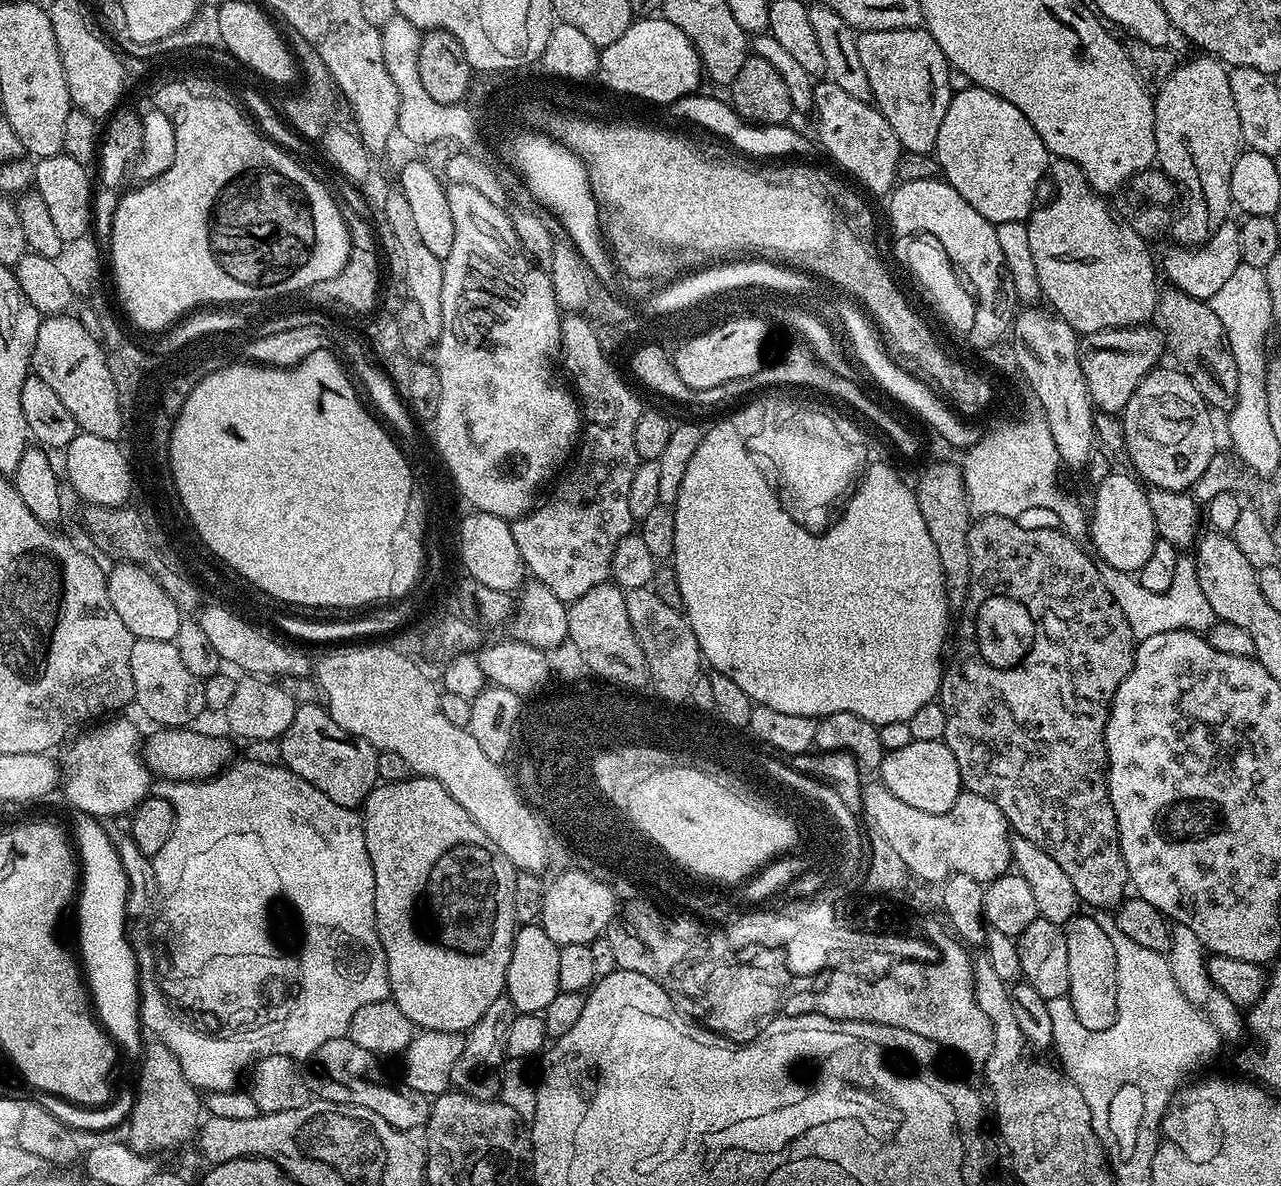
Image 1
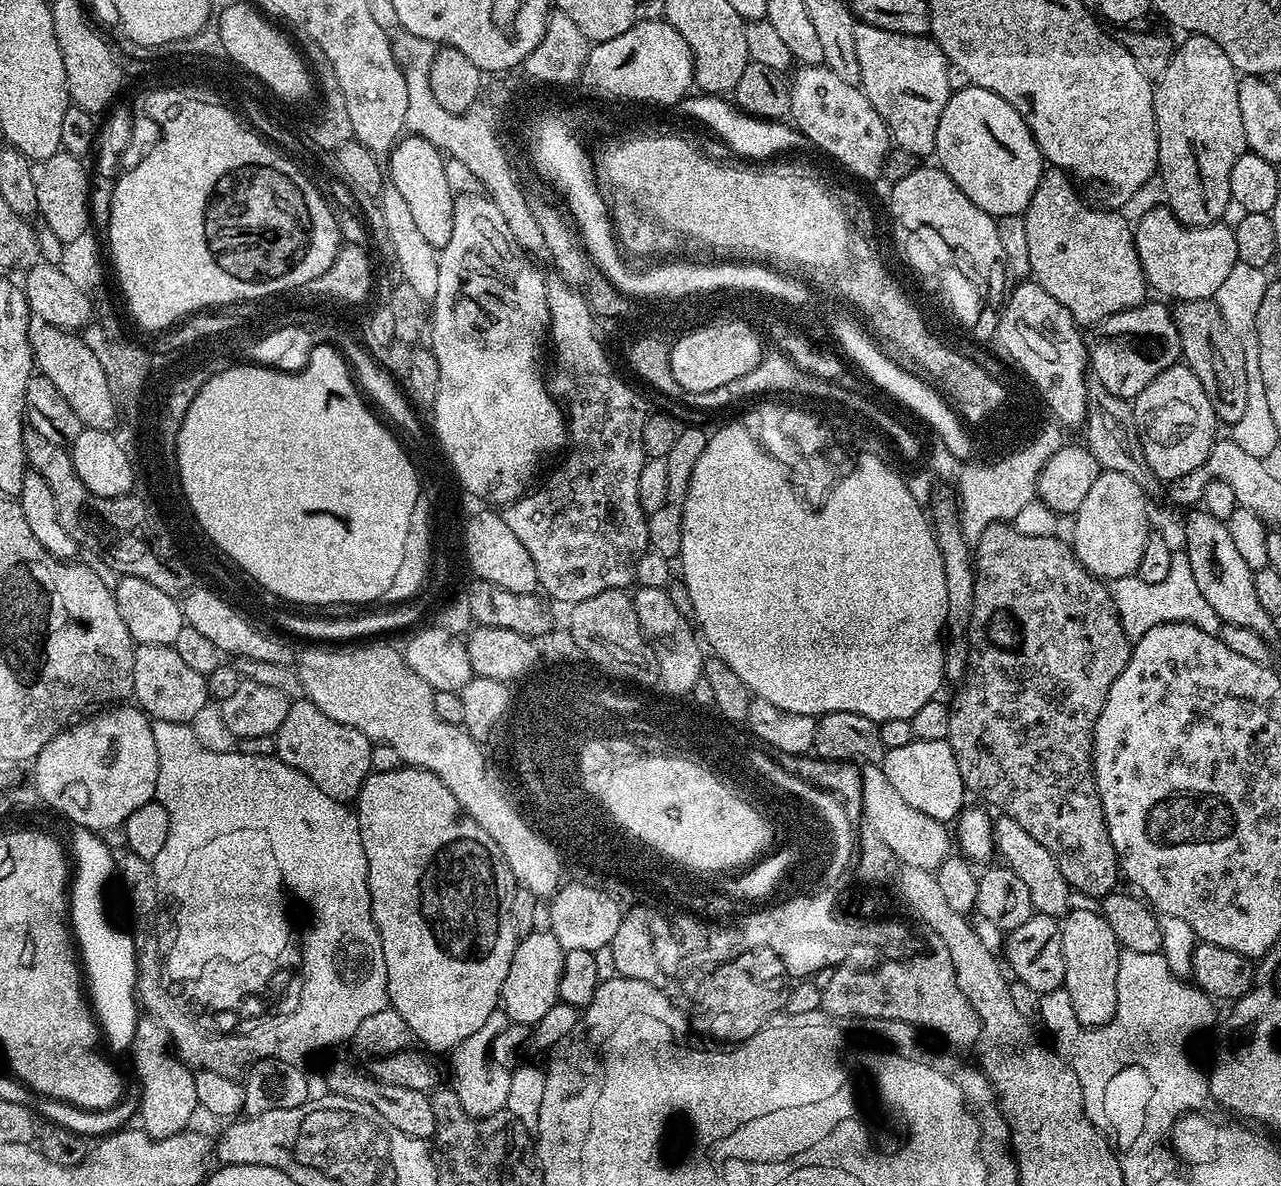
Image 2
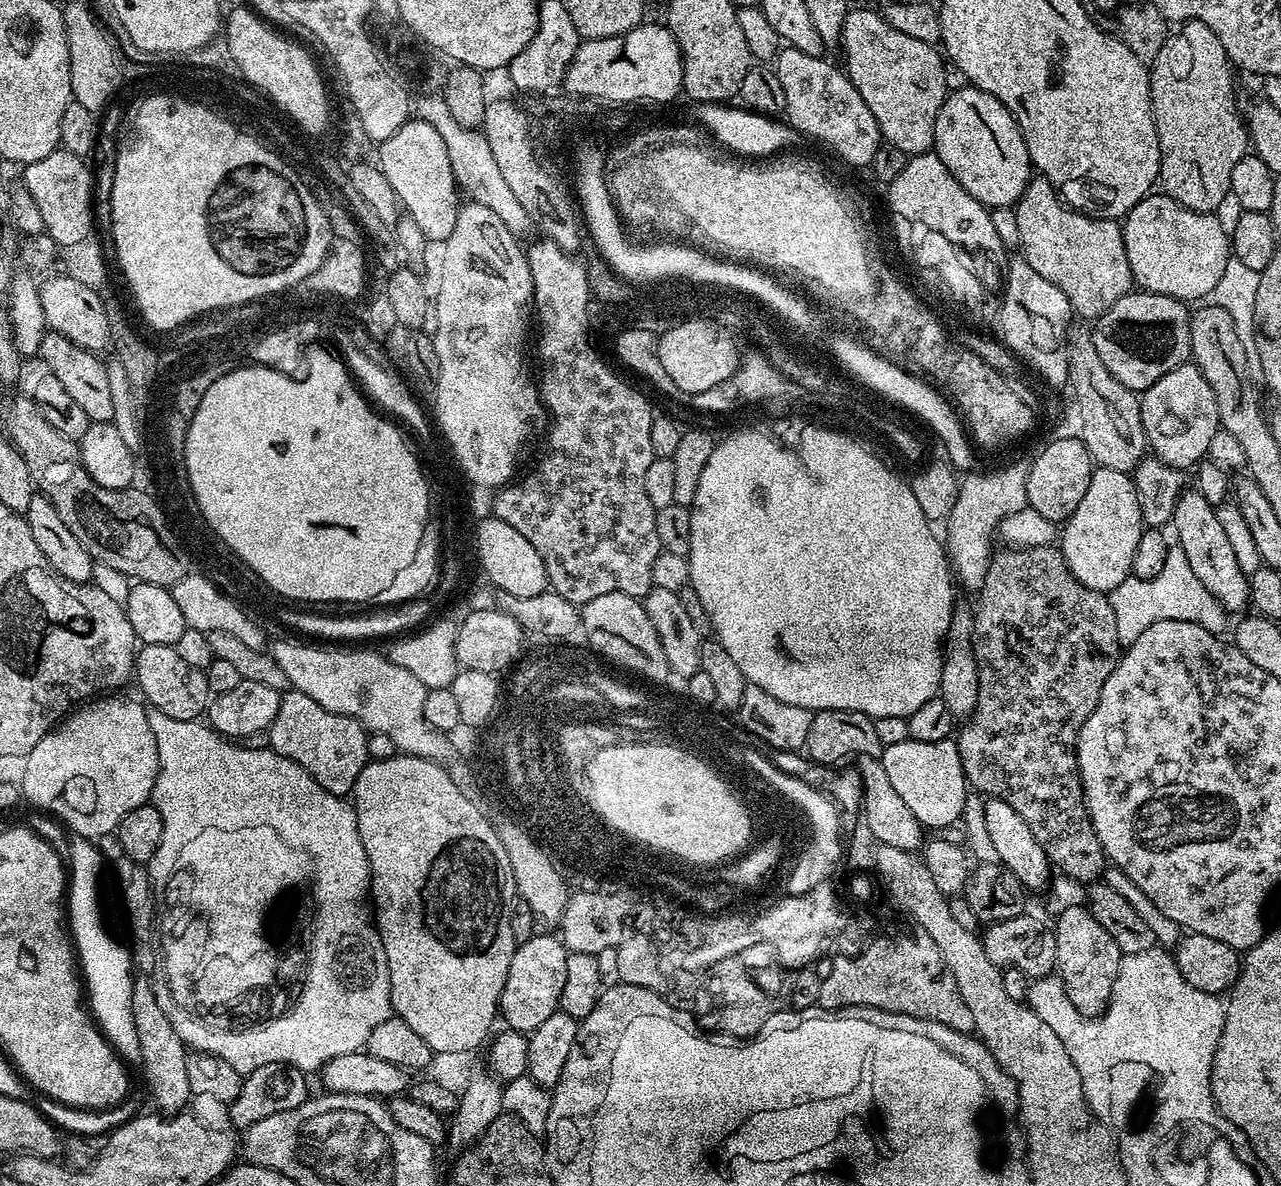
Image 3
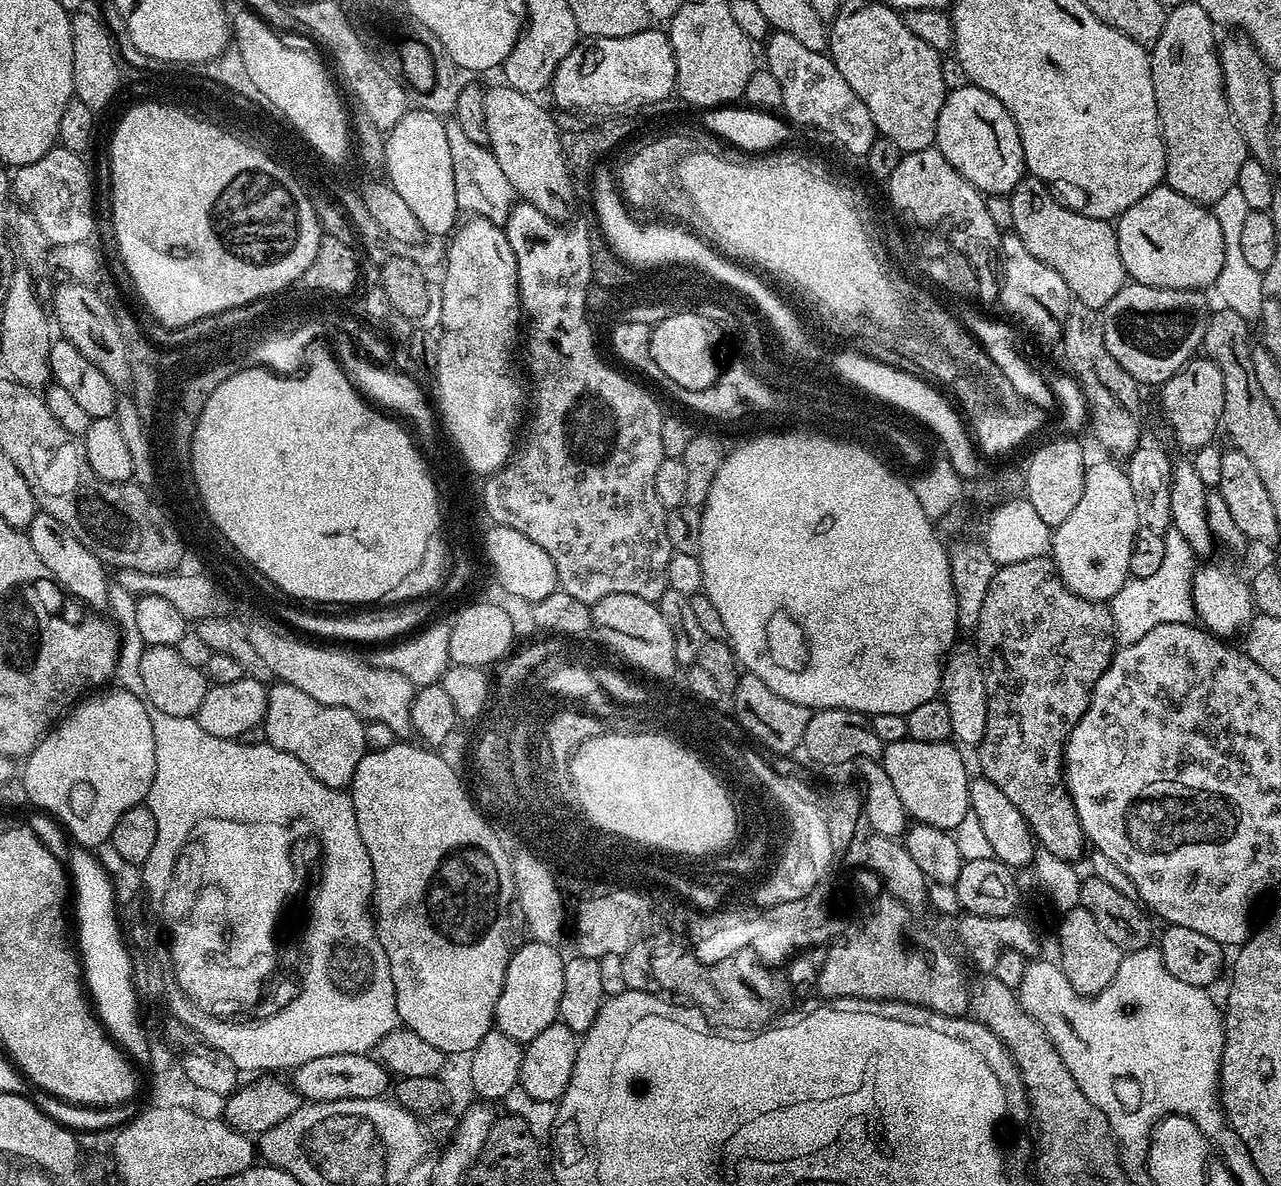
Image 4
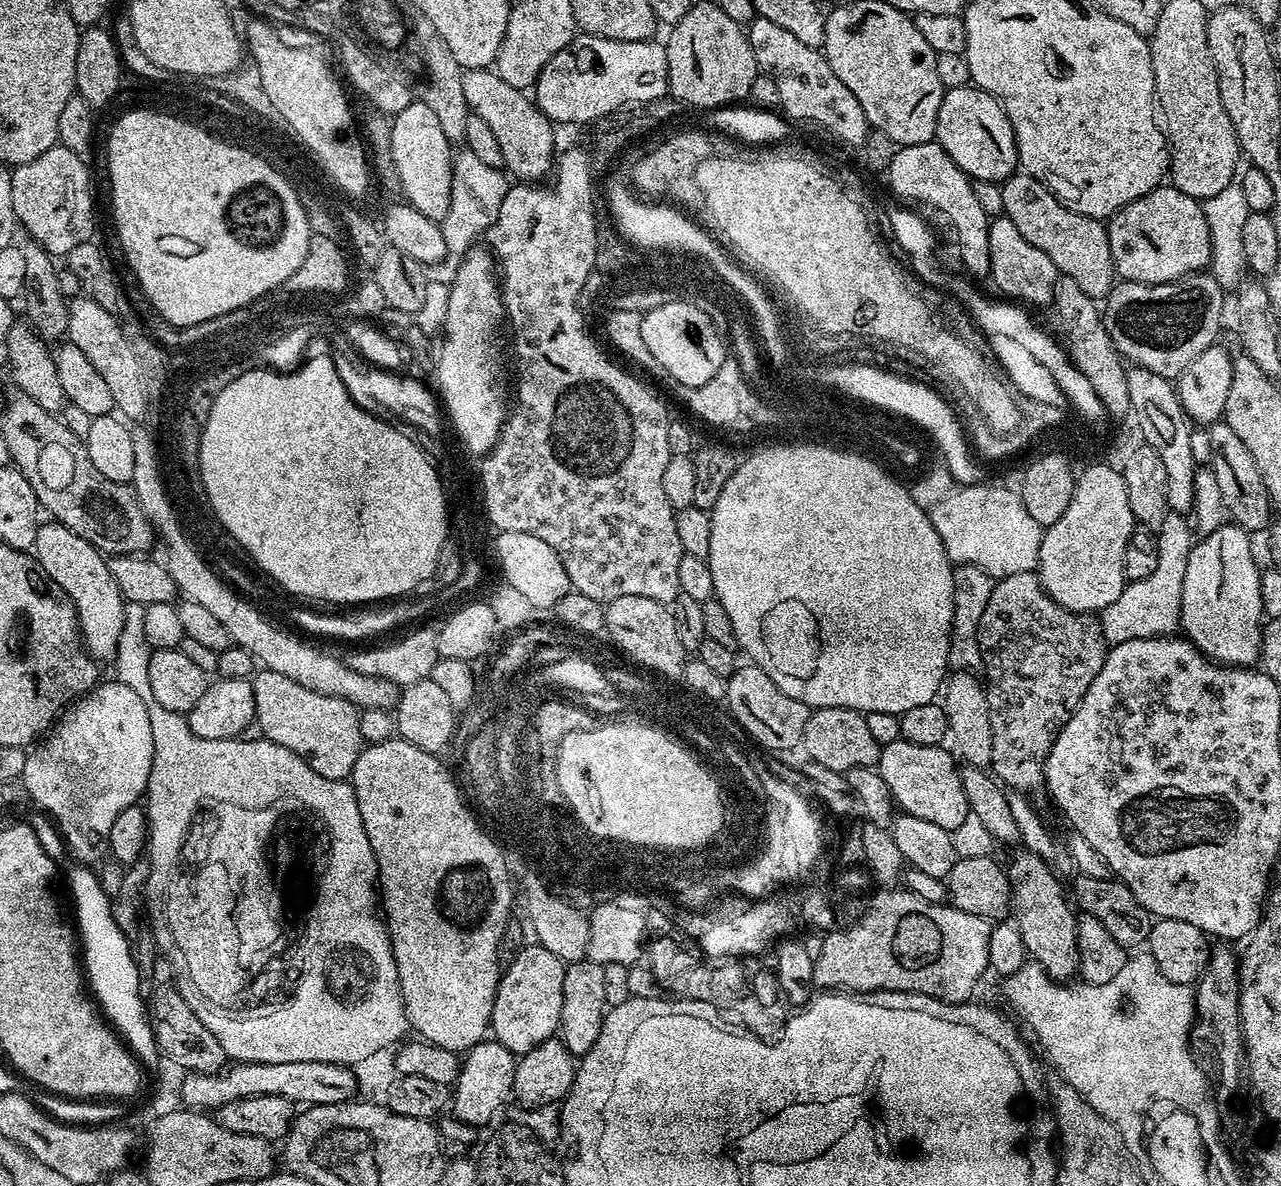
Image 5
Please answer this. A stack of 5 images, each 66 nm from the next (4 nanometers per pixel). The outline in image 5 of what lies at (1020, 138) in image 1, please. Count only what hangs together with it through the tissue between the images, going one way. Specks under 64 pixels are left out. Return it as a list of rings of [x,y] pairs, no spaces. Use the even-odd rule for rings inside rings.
[[[950,88],[945,91],[938,110],[935,143],[950,154],[950,158],[972,180],[1003,182],[1017,171],[1016,139],[1010,118],[993,96],[981,88]]]

